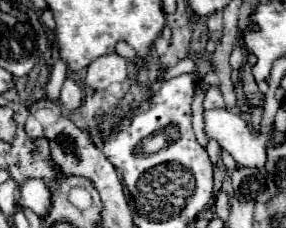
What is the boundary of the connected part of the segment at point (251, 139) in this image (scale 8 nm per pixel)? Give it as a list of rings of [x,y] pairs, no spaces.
[[[204,109],[204,129],[238,165],[252,169],[266,165],[266,145],[252,133],[240,115],[228,109]]]

